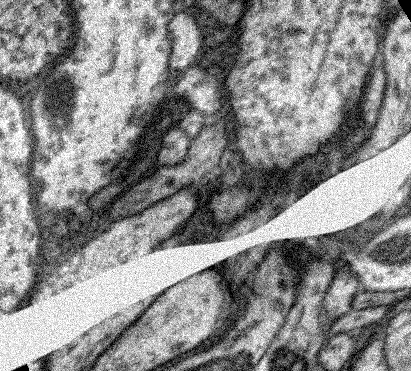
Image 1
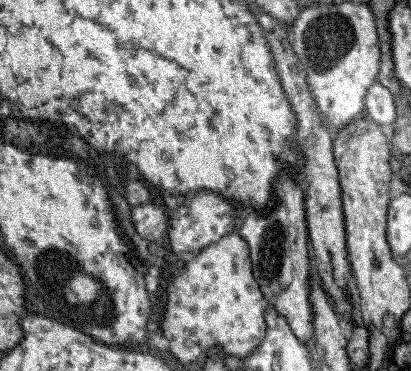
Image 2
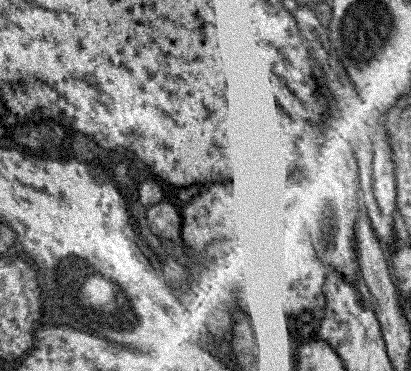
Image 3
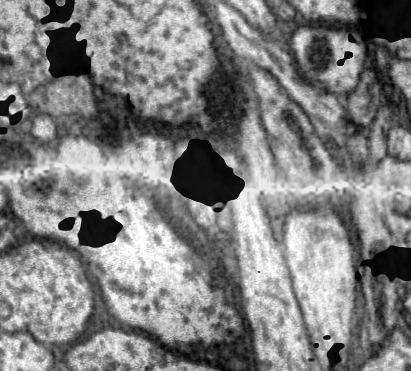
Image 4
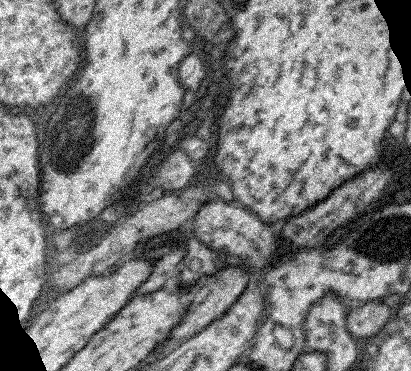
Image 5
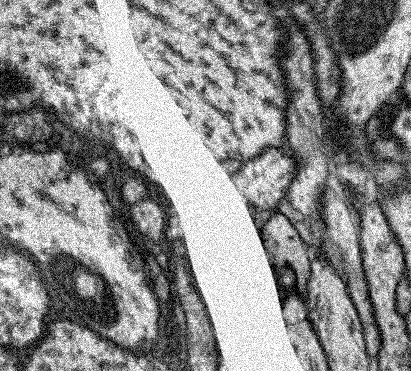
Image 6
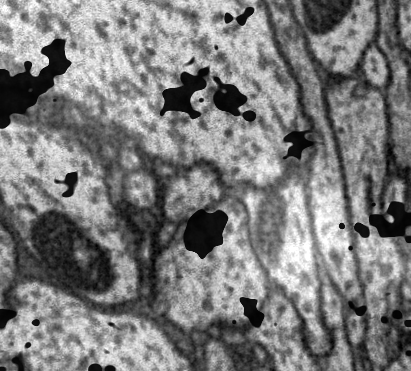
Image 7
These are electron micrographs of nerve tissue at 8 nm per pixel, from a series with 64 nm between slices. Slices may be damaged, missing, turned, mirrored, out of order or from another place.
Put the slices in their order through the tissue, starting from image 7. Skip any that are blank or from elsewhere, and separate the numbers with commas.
7, 2, 3, 6, 5, 1, 4

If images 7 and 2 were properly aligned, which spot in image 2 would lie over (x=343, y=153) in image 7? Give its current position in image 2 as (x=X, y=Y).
(x=345, y=187)

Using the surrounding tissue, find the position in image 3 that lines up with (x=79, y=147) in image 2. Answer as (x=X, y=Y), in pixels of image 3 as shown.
(x=87, y=150)

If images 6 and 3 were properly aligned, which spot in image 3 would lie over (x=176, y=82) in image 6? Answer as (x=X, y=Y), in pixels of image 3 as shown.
(x=160, y=99)

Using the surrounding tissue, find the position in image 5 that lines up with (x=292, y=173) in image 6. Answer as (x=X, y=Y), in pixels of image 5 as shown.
(x=239, y=247)

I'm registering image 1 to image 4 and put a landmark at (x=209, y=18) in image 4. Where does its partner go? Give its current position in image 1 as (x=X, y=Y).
(x=356, y=90)

